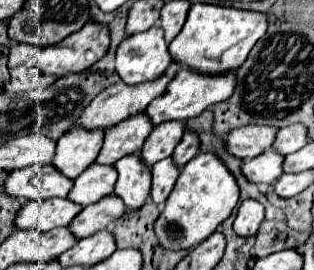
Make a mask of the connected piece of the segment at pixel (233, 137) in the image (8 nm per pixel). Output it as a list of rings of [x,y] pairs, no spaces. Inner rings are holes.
[[[242,126],[228,132],[228,136],[224,138],[224,146],[228,154],[248,160],[266,152],[272,146],[276,132],[276,128],[268,126]]]

